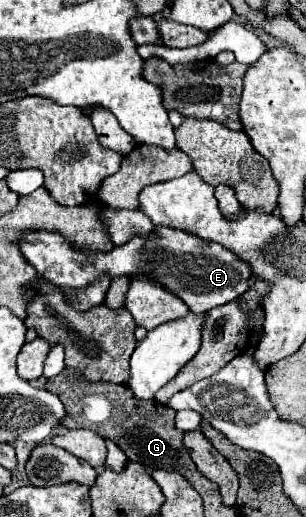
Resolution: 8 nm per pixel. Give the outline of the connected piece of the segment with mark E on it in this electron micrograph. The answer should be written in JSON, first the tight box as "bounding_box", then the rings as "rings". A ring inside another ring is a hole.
{"bounding_box":[19,226,253,314],"rings":[[[163,226],[157,228],[153,236],[149,238],[135,236],[121,248],[113,248],[107,254],[77,250],[73,248],[71,242],[61,238],[61,234],[49,234],[41,230],[25,232],[19,240],[19,248],[23,256],[35,266],[35,270],[55,286],[83,288],[89,282],[95,282],[95,278],[101,278],[101,274],[109,274],[111,278],[121,274],[125,276],[145,274],[155,282],[159,282],[161,286],[165,286],[167,290],[171,290],[173,294],[177,294],[179,298],[183,298],[183,302],[195,314],[237,300],[247,292],[249,280],[253,276],[249,262],[241,260],[237,254],[223,248],[221,244]]]}

